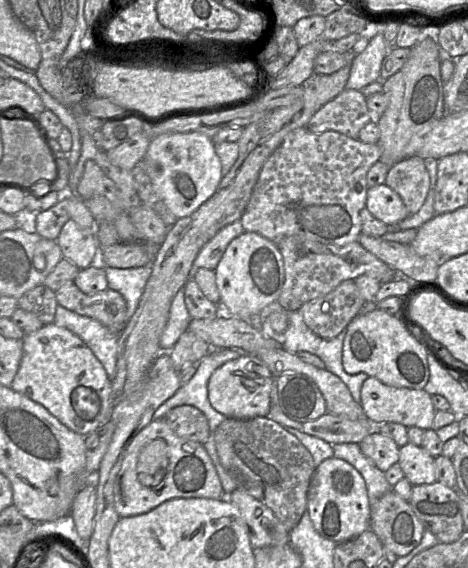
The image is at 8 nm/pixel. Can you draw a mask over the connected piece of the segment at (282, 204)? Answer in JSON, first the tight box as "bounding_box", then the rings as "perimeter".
{"bounding_box":[240,127,380,246],"perimeter":[[[306,127],[290,131],[263,164],[247,207],[240,221],[246,232],[256,232],[273,243],[298,235],[311,241],[343,246],[358,241],[361,232],[360,211],[365,207],[367,173],[380,160],[378,143],[363,143],[339,132],[312,133]]]}

